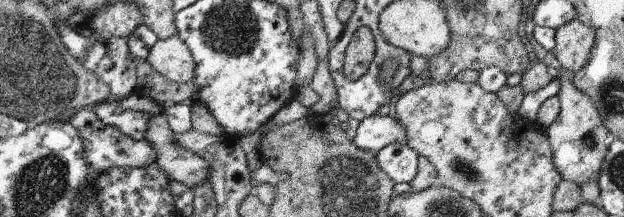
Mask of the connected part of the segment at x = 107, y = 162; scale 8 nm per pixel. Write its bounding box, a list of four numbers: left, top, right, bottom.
[69,108,157,179]

